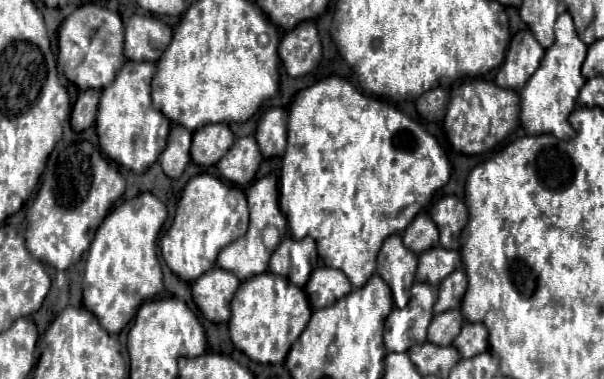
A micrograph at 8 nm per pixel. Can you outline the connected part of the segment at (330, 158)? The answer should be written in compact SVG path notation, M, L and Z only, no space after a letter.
M326 77L318 83L314 83L308 89L302 89L300 93L296 93L288 111L288 147L282 156L282 167L280 174L280 209L290 225L290 233L294 239L304 239L304 237L312 237L318 245L318 255L320 257L346 257L346 265L342 265L342 271L346 273L346 277L350 279L354 289L360 289L372 275L376 269L376 255L382 247L382 243L386 241L386 237L394 235L394 233L402 233L406 229L406 225L422 211L430 205L434 193L438 189L442 189L448 179L450 179L451 171L450 161L446 157L446 153L440 149L438 141L430 135L430 133L418 122L414 121L406 113L388 103L382 103L370 95L360 93L352 83L348 83L342 77Z

